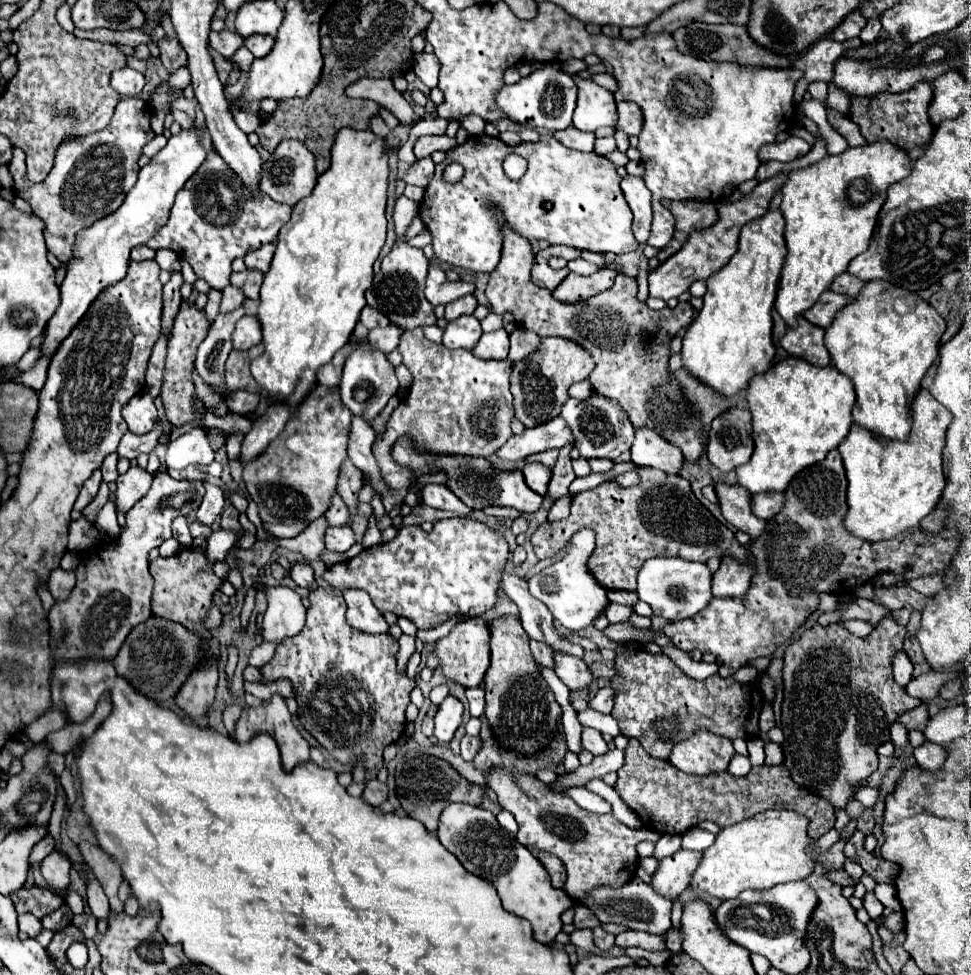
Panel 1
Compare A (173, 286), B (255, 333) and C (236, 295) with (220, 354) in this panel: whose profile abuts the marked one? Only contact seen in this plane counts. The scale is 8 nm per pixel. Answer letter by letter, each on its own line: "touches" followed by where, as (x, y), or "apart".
A: apart
B: touches (234, 329)
C: touches (231, 310)

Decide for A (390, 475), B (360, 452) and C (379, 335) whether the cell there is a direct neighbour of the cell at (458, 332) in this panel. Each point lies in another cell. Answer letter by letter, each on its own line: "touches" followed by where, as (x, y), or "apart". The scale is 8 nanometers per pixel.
A: touches (456, 348)
B: apart
C: apart

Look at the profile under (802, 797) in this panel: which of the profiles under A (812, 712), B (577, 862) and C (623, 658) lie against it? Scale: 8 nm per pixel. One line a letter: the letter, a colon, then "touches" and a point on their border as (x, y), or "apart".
A: touches (806, 788)
B: touches (652, 829)
C: touches (646, 751)

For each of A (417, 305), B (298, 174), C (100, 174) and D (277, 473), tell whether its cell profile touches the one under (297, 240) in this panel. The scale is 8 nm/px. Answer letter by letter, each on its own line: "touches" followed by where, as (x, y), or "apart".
A: touches (367, 289)
B: touches (309, 194)
C: apart
D: touches (304, 399)

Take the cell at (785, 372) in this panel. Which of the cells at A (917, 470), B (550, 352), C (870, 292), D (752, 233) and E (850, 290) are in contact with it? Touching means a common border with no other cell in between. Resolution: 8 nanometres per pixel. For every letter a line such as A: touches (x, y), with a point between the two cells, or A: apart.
A: touches (845, 436)
B: apart
C: touches (853, 387)
D: touches (756, 374)
E: apart

